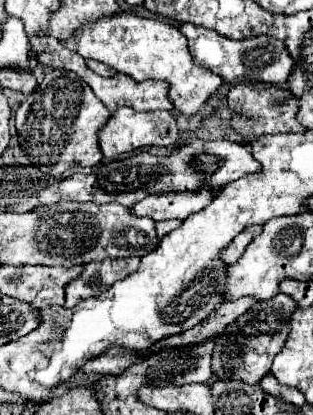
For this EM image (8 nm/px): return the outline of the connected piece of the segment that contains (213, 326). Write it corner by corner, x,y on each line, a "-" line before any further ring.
244,296
238,300
224,300
218,310
214,310
204,322
200,322
200,326
194,326
192,330
184,330
184,334
176,334
172,338
164,338
164,340
156,342
150,352
156,352
164,346
178,348
178,346
190,346
190,344
204,342
206,338
220,334
228,324
236,322
236,318
240,318
244,312
248,312
254,304
256,304
256,300
252,296

